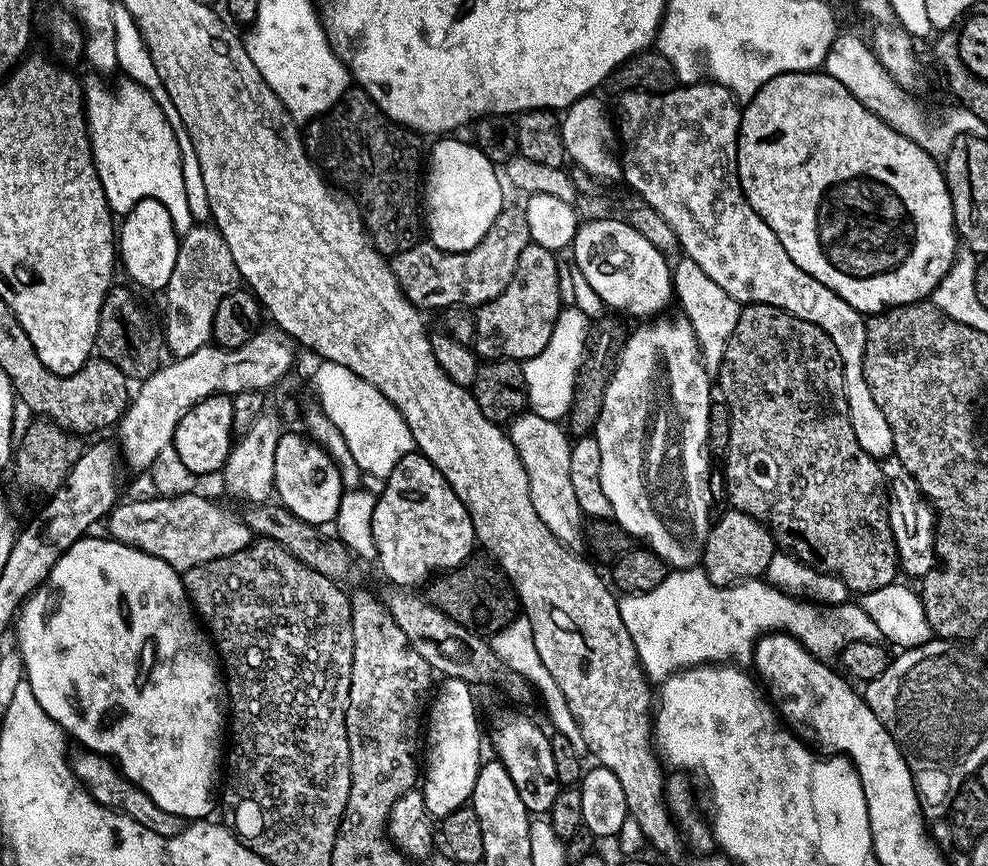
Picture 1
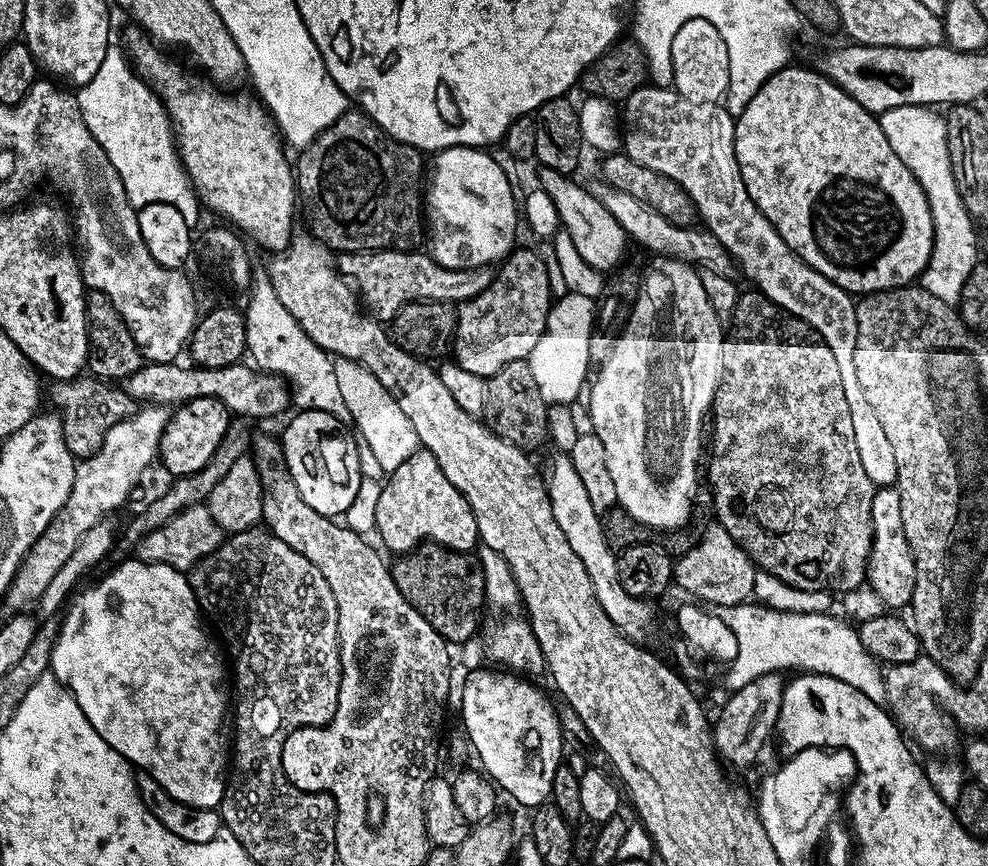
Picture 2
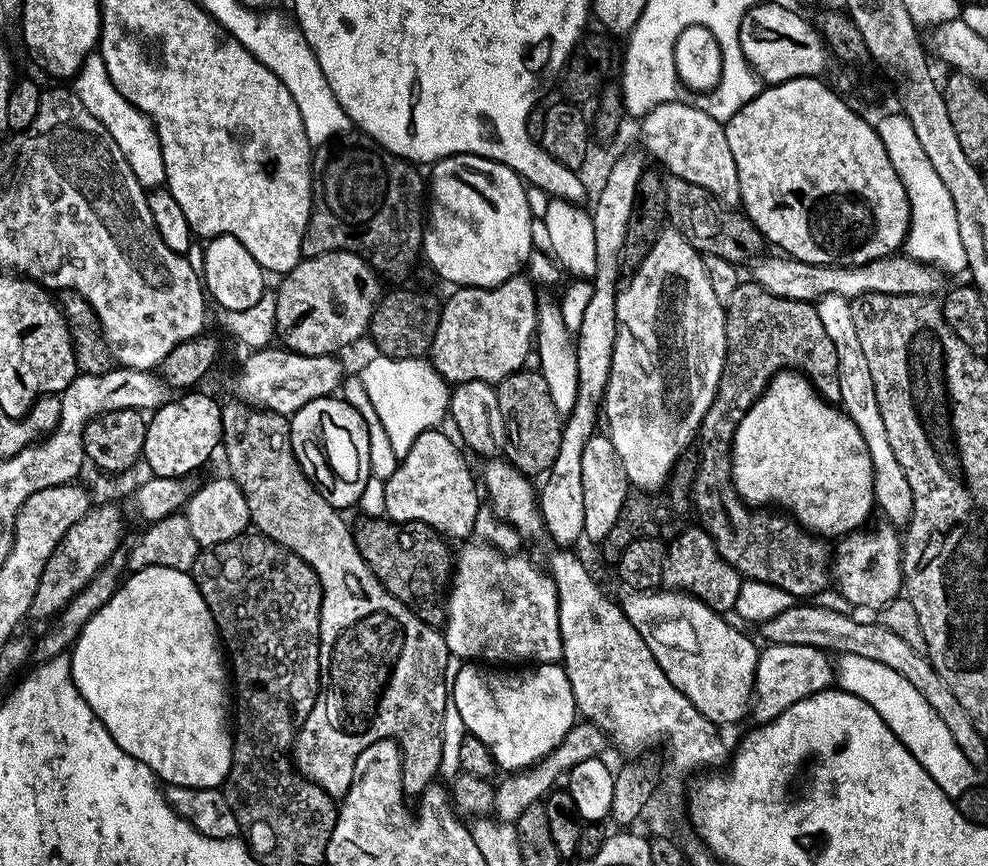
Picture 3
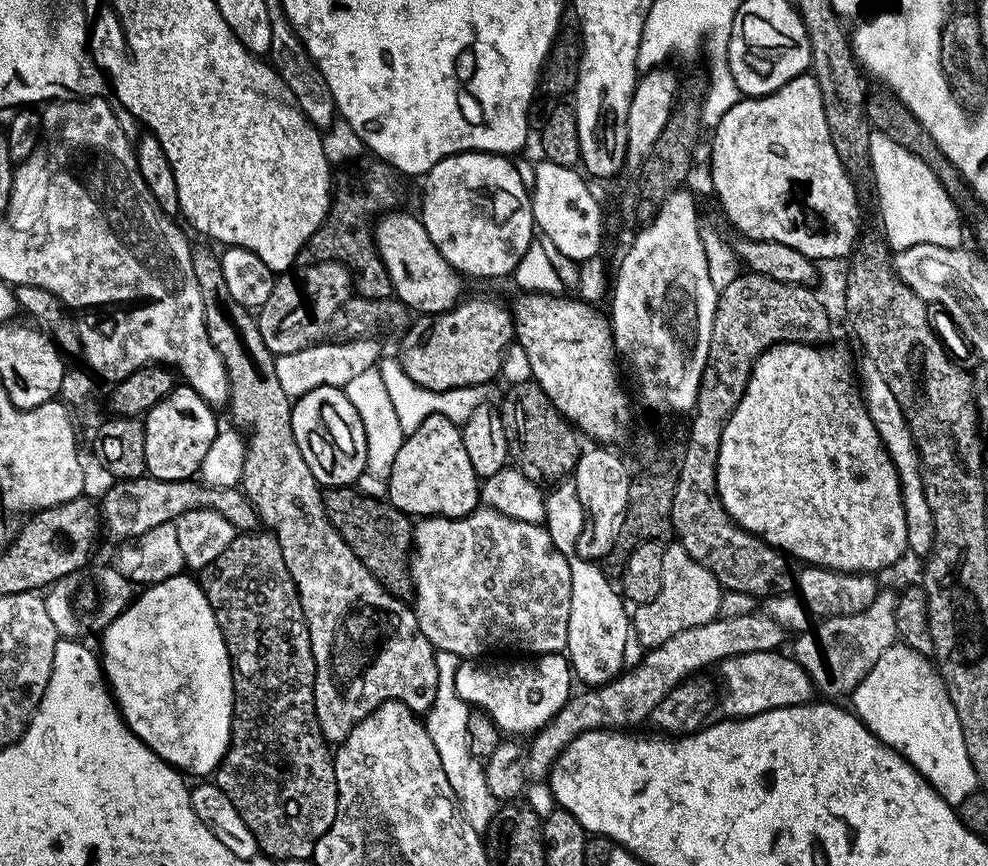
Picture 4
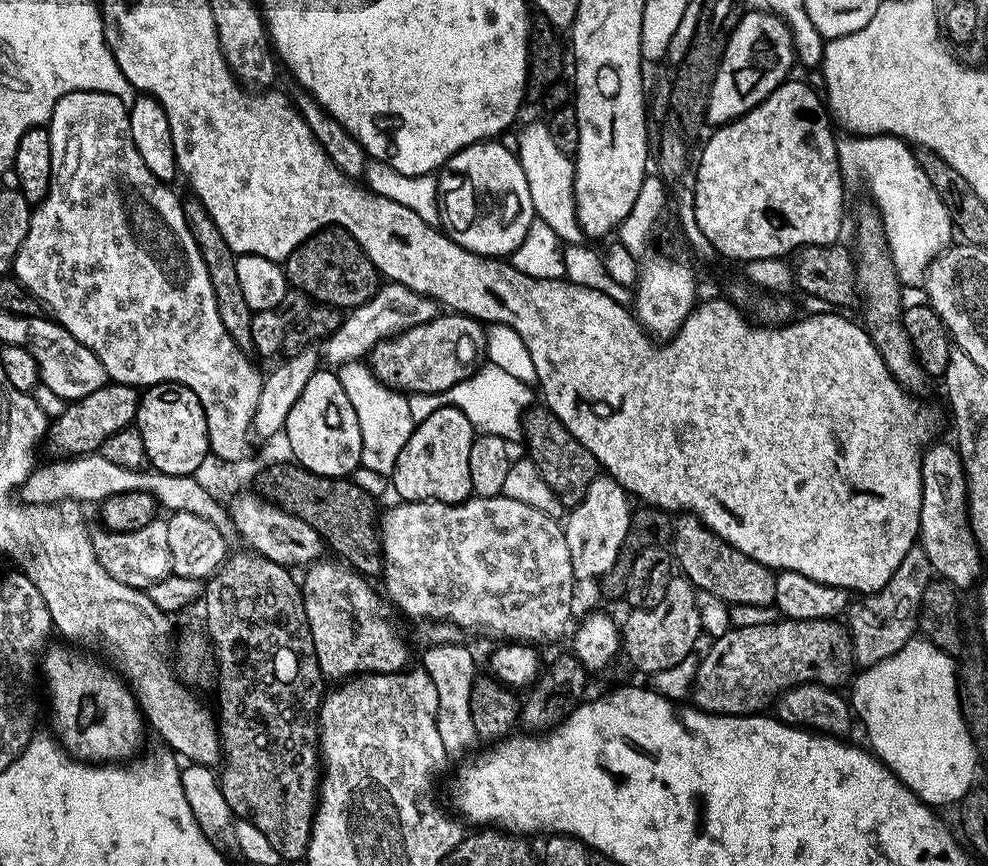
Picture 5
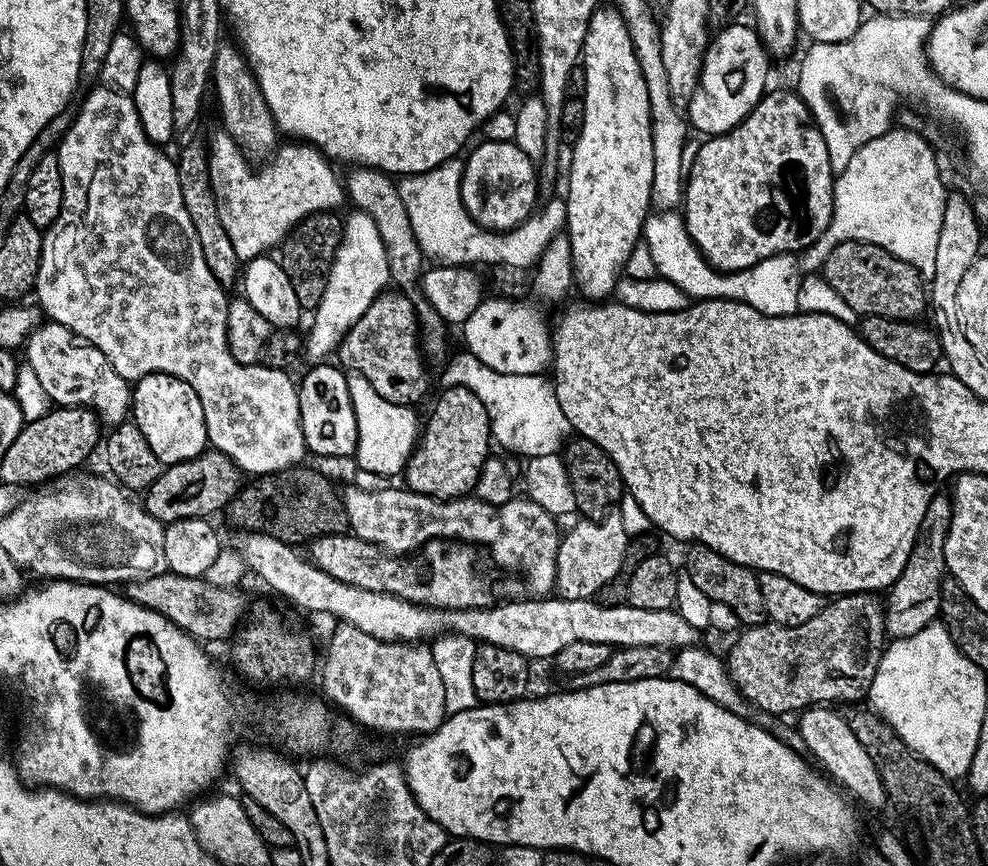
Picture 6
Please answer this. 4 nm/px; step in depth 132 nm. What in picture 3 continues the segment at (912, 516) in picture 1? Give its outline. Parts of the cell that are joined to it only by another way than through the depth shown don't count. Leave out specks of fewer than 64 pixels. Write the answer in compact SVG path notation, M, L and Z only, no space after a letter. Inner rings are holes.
M881 523L881 528L876 528L873 532L861 530L851 533L839 541L840 544L834 548L834 555L830 560L830 576L834 581L834 588L840 591L840 596L848 604L853 604L856 608L873 608L879 610L892 600L901 595L904 587L904 561L902 559L902 536L891 524Z

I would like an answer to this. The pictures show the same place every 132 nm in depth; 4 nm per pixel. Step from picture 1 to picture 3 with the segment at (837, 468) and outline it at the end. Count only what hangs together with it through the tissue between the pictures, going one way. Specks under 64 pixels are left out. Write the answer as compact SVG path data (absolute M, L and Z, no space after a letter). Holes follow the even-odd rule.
M741 282L734 290L734 294L730 294L724 310L724 325L728 357L724 359L724 372L720 376L720 384L700 423L698 433L700 461L692 483L691 507L695 515L696 512L700 515L699 527L706 529L710 534L718 554L722 554L722 558L726 558L726 562L730 562L730 566L734 566L734 570L738 570L743 579L770 582L770 586L778 586L778 590L786 590L794 598L819 597L816 595L830 584L830 548L824 545L827 543L821 537L803 528L791 516L777 514L772 510L753 510L745 504L732 481L732 443L738 430L738 422L742 422L742 418L748 413L750 406L754 406L756 399L764 395L768 383L785 370L799 370L811 380L816 391L825 400L839 401L838 350L834 350L830 334L826 334L826 326L822 326L822 318L818 318L815 303L775 296L755 282Z

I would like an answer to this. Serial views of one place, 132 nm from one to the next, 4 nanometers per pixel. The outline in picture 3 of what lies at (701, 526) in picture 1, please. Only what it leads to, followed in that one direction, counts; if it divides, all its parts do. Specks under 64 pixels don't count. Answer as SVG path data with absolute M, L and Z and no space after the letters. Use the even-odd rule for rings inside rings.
M665 230L660 233L658 242L654 242L654 250L646 254L646 258L637 266L635 272L627 277L626 283L617 294L617 340L614 342L613 364L610 366L610 376L602 405L603 419L608 419L606 435L614 442L614 450L618 450L618 458L622 458L622 466L626 470L629 485L636 490L660 490L668 483L672 474L672 467L676 460L697 439L700 423L714 398L716 388L720 384L720 376L724 372L724 359L728 357L728 343L726 342L726 326L724 325L725 305L714 294L710 287L710 278L706 274L704 256L696 251L682 234L675 230Z

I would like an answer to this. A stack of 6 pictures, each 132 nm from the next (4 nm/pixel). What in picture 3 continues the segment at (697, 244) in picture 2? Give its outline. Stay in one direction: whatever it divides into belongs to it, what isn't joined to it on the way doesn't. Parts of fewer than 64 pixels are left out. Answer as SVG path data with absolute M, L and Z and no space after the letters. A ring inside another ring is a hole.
M783 254L768 255L761 255L751 261L751 279L755 283L761 284L770 294L791 300L815 302L824 296L841 296L851 302L857 300L859 296L864 296L867 292L898 294L899 296L936 294L939 293L938 290L943 286L945 280L940 269L912 260L903 254L883 256L874 262L850 265L807 264Z

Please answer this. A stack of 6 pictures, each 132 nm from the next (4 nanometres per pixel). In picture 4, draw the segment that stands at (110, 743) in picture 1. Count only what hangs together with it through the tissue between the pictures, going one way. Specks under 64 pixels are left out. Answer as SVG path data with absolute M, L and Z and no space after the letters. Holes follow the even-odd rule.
M191 575L171 576L157 584L147 585L124 612L118 614L103 629L104 641L101 642L100 648L98 647L98 652L102 657L104 678L108 682L113 700L116 701L116 707L120 709L120 715L128 723L129 730L147 748L154 750L154 754L158 754L158 758L165 760L171 768L177 768L181 774L187 774L189 777L208 778L215 773L216 769L220 767L220 763L224 761L224 756L228 753L228 743L232 741L232 699L234 698L232 660L228 656L226 642L222 638L222 630L214 618L214 610L206 598L201 581L199 579L191 580L188 576Z

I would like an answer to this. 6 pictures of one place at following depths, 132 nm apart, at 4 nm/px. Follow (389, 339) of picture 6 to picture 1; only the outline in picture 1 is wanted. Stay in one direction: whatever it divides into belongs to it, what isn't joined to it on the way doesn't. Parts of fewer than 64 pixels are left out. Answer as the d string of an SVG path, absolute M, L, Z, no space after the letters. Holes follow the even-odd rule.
M531 243L518 257L518 270L498 298L475 309L476 335L474 351L481 361L515 360L523 362L542 354L554 322L562 307L559 298L559 264L557 253L545 246Z

